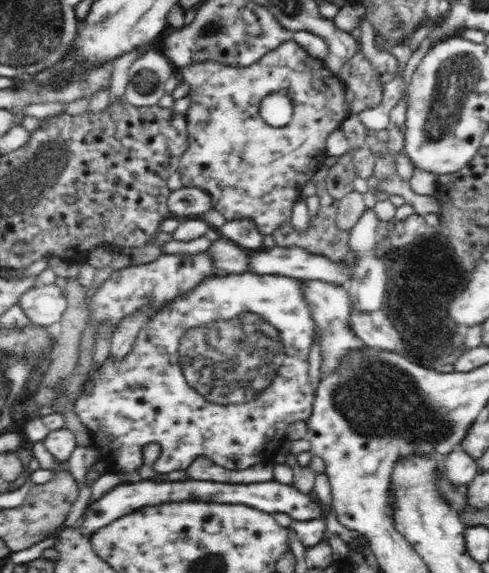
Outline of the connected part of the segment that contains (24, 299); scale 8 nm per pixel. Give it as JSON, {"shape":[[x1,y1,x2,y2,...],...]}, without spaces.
{"shape":[[54,283,39,284,22,294,16,304,22,307,30,322,46,327,61,320,66,310,67,300,62,289]]}

